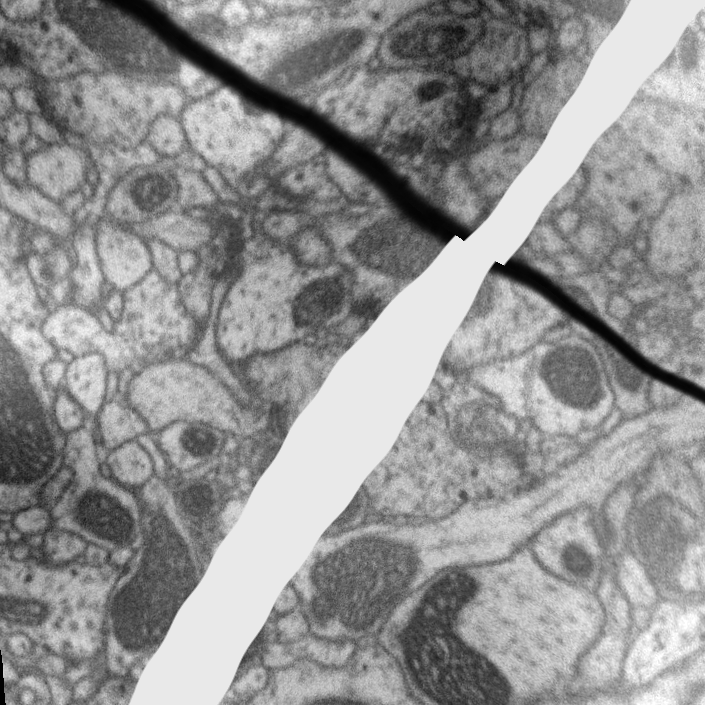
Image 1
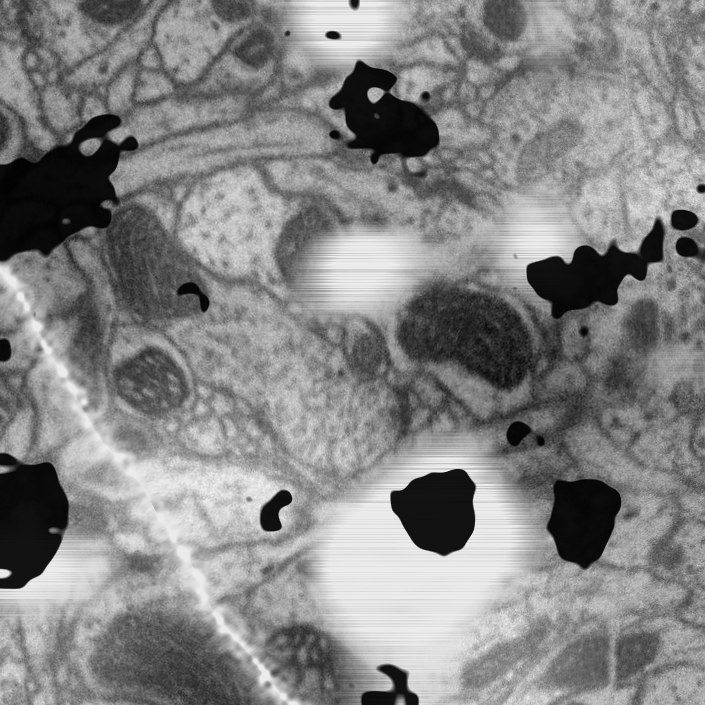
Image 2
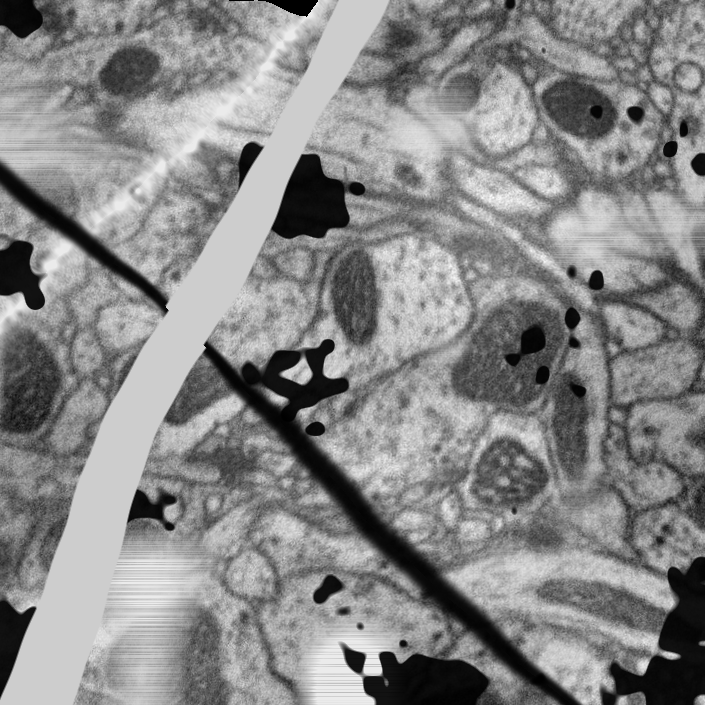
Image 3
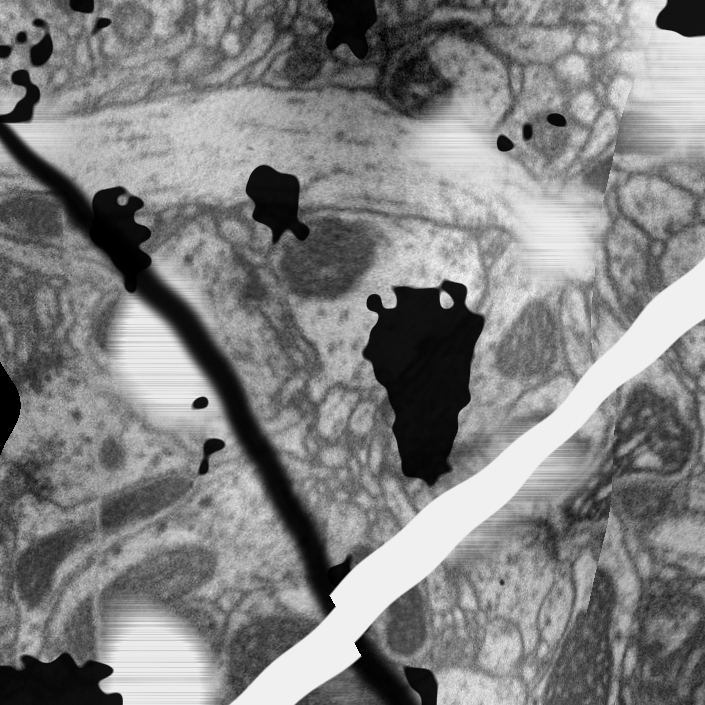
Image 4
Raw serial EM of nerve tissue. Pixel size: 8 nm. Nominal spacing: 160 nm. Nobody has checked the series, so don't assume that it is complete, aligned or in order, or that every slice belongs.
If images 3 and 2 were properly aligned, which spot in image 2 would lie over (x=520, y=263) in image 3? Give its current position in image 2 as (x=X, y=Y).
(x=152, y=169)

